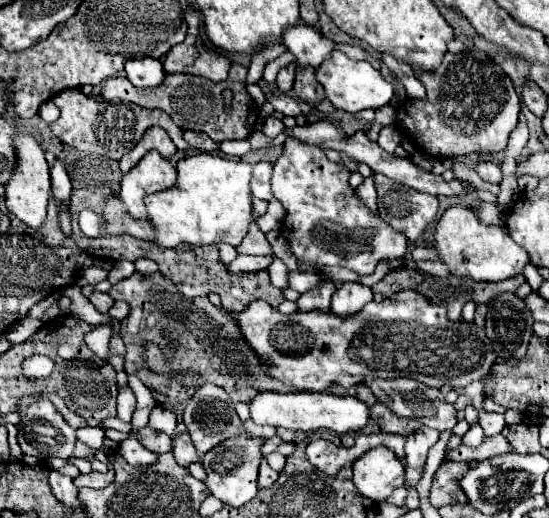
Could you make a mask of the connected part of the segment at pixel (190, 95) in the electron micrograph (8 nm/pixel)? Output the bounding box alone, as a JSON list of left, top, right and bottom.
[100,65,258,143]

